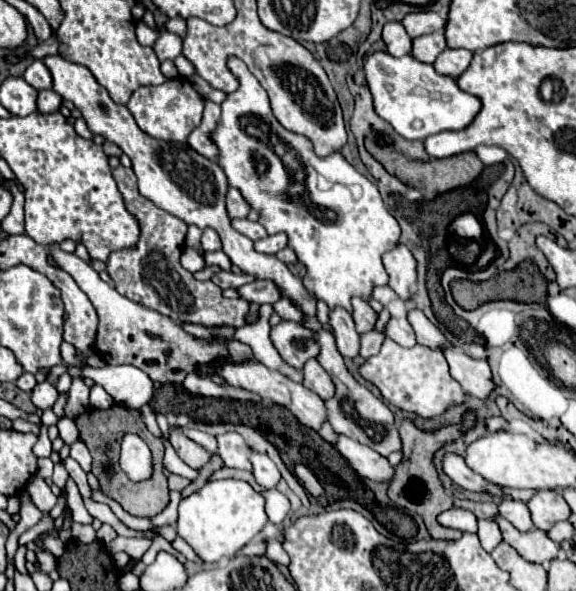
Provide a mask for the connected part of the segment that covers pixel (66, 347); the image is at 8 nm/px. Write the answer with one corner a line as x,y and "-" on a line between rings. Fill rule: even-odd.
62,343
62,359
66,365
74,365
74,367
88,367
86,363
82,363
76,355
76,349
70,343

